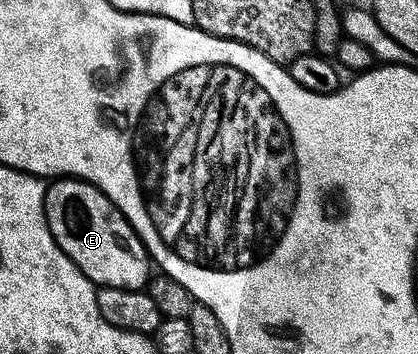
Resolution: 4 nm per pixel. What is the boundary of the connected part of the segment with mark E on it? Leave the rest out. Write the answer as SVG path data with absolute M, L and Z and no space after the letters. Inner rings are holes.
M73 178L48 185L45 212L59 247L99 288L143 290L153 277L153 263L129 220L95 186ZM152 270L152 271L151 271Z

